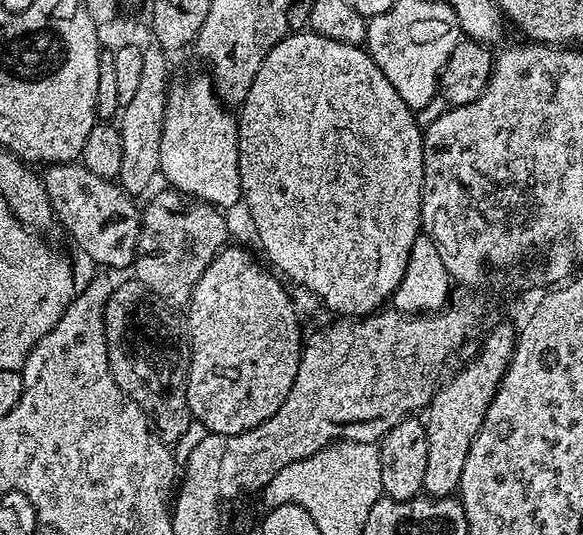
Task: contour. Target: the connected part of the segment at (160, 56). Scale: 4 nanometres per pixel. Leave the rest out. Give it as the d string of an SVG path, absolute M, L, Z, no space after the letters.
M144 49L141 80L137 83L137 92L133 95L133 100L122 103L121 113L117 118L121 136L121 172L117 181L132 196L139 196L139 193L159 174L161 128L165 120L167 92L172 78L171 70L167 67L168 55L162 49L154 49Z

